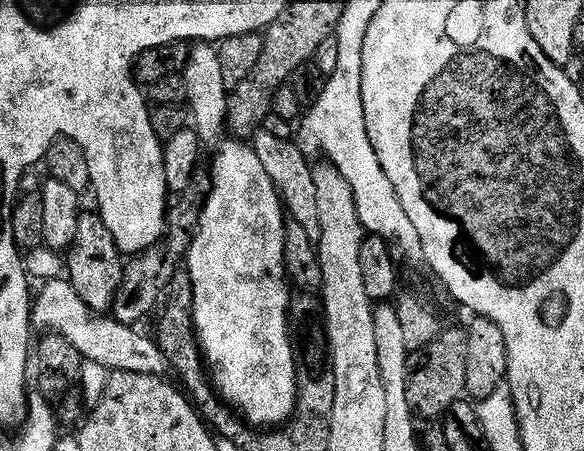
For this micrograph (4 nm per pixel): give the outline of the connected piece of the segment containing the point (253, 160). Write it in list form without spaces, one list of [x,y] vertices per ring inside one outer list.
[[[198,43],[190,51],[189,63],[185,65],[183,79],[187,86],[187,108],[191,113],[192,127],[195,129],[199,139],[201,139],[202,145],[209,146],[209,144],[218,143],[217,153],[213,156],[213,170],[211,169],[209,194],[205,197],[205,208],[202,210],[202,216],[199,218],[198,230],[194,236],[194,240],[191,242],[187,257],[187,271],[191,278],[191,286],[193,287],[193,331],[197,337],[204,363],[211,369],[211,380],[215,385],[215,391],[218,397],[230,409],[240,413],[246,425],[254,424],[254,426],[249,426],[257,430],[273,430],[278,426],[284,425],[292,417],[297,407],[297,353],[295,351],[295,340],[291,335],[291,321],[289,319],[291,285],[285,271],[285,222],[287,211],[280,192],[277,191],[277,188],[271,182],[271,178],[267,178],[267,170],[263,170],[263,162],[259,162],[259,154],[255,154],[255,150],[244,139],[228,138],[229,140],[221,140],[221,135],[226,135],[227,132],[230,89],[226,88],[223,82],[223,74],[219,67],[217,50],[212,43]]]

